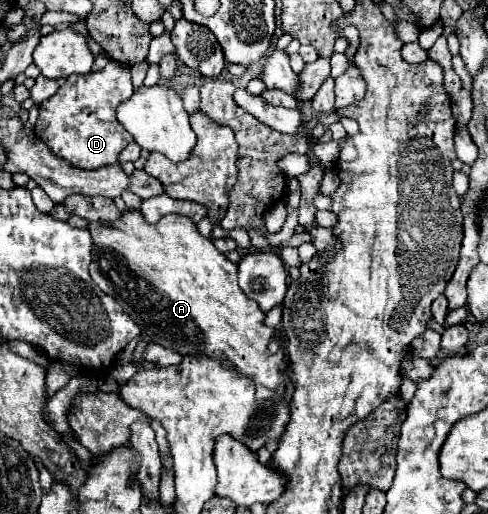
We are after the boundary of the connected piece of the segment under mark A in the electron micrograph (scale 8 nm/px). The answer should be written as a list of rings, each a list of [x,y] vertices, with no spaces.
[[[126,210],[114,222],[90,222],[88,230],[92,234],[92,280],[132,316],[148,340],[188,356],[206,354],[210,358],[224,358],[228,366],[236,366],[254,380],[256,398],[266,400],[284,394],[288,356],[284,356],[282,350],[276,354],[268,350],[268,340],[276,330],[264,326],[264,312],[258,310],[258,304],[250,302],[238,286],[238,266],[218,252],[212,240],[204,238],[190,218],[168,214],[162,216],[158,224],[146,224],[140,210]]]

